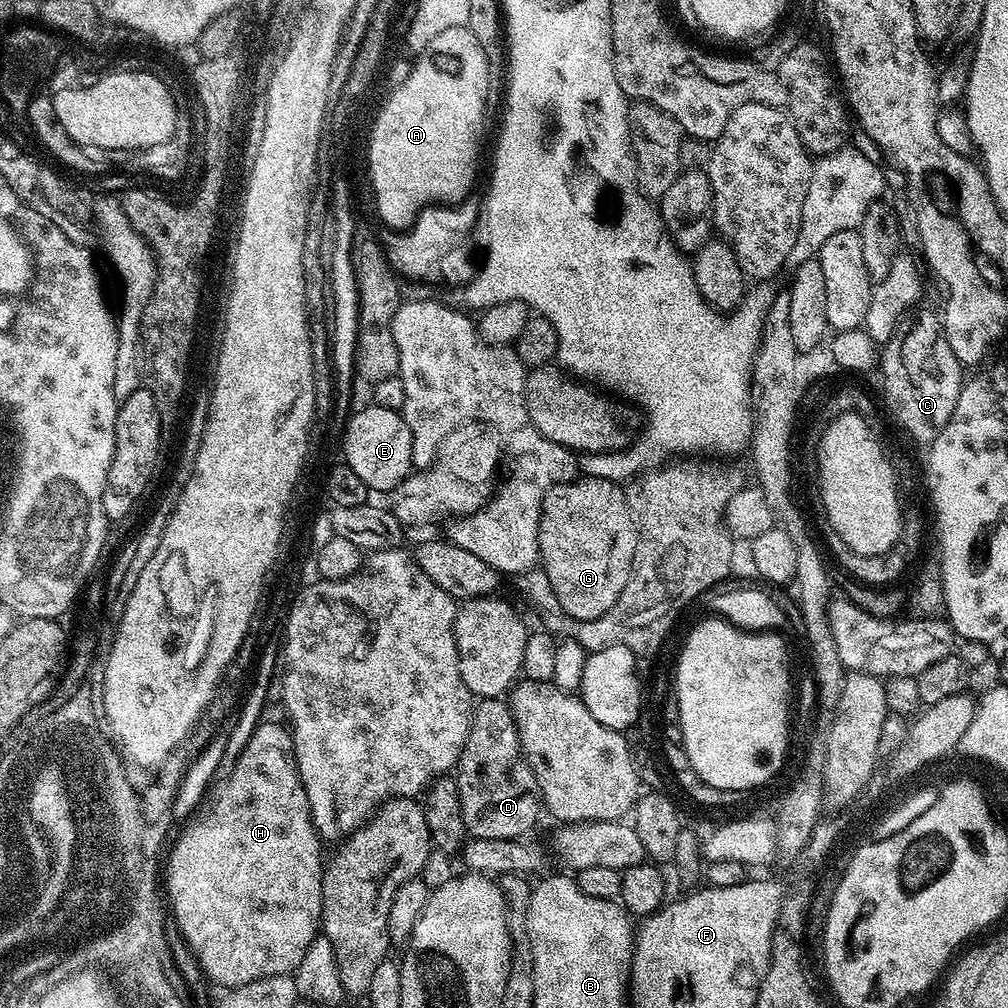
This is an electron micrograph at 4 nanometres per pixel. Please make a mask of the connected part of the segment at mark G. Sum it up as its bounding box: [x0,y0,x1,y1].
[540,475,636,620]

